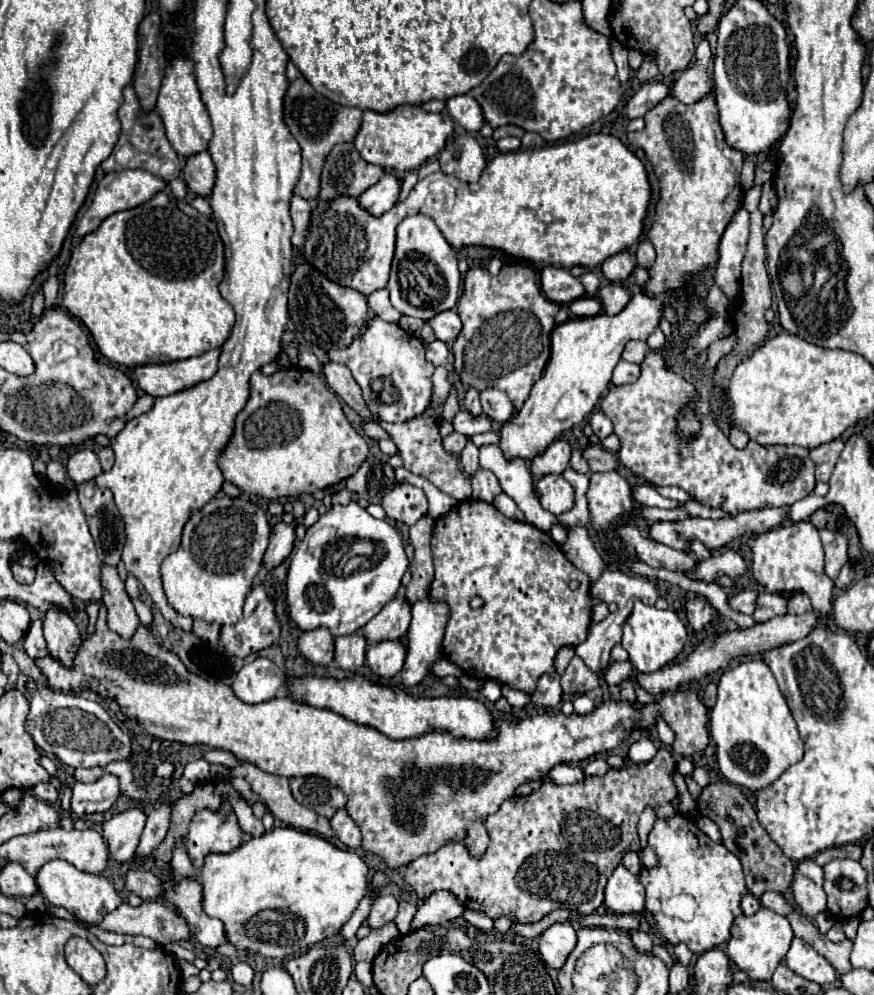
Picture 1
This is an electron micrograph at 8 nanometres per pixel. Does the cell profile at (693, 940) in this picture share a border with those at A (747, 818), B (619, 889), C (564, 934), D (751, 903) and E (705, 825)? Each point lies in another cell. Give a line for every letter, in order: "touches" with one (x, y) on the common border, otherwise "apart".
A: touches (740, 864)
B: touches (644, 891)
C: apart
D: touches (740, 901)
E: touches (706, 833)

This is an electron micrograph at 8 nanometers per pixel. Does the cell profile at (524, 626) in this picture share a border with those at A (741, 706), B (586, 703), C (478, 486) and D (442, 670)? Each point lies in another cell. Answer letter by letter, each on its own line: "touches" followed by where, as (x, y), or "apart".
A: apart
B: apart
C: touches (483, 500)
D: touches (455, 663)

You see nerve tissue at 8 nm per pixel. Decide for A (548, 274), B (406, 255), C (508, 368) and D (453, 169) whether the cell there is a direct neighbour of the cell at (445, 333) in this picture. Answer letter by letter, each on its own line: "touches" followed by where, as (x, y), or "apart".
A: apart
B: touches (440, 312)
C: touches (460, 322)
D: apart

